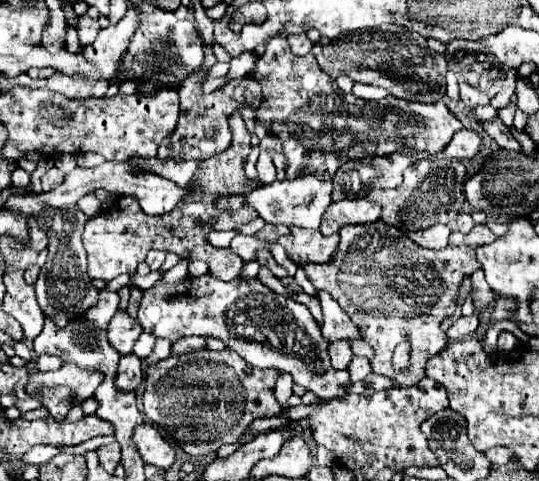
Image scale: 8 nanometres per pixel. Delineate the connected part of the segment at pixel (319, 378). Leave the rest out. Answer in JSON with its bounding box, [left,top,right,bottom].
[137,272,351,400]

